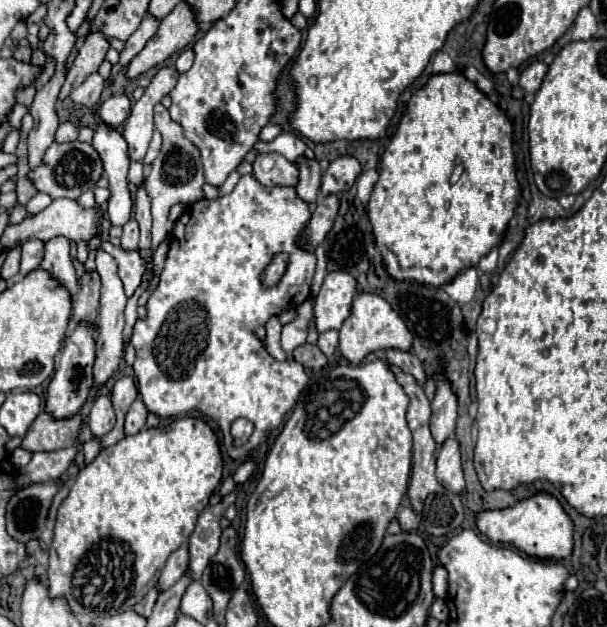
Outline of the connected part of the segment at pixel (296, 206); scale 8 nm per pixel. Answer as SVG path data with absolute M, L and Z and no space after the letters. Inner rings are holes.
M243 175L229 195L213 201L195 201L175 221L165 267L159 275L157 289L147 301L147 319L137 319L133 329L131 345L137 355L133 371L147 411L159 419L171 419L191 411L211 417L223 431L227 455L235 461L245 461L255 453L265 437L283 423L283 417L293 409L301 391L309 383L301 363L295 359L289 363L273 359L265 351L265 345L255 337L255 329L263 327L273 315L299 307L309 297L317 259L313 253L305 253L305 249L297 245L297 237L307 225L309 213L309 205L297 197L293 187L265 187L253 175ZM279 253L289 255L287 269L277 285L263 289L259 277ZM239 417L253 421L255 431L245 445L233 447L229 427Z

